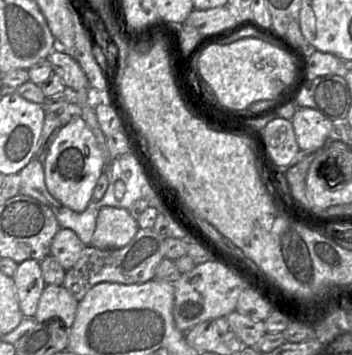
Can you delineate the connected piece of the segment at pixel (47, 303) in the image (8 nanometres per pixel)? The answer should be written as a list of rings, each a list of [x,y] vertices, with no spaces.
[[[46,284],[34,318],[40,323],[51,320],[69,329],[74,322],[78,302],[62,285]]]

